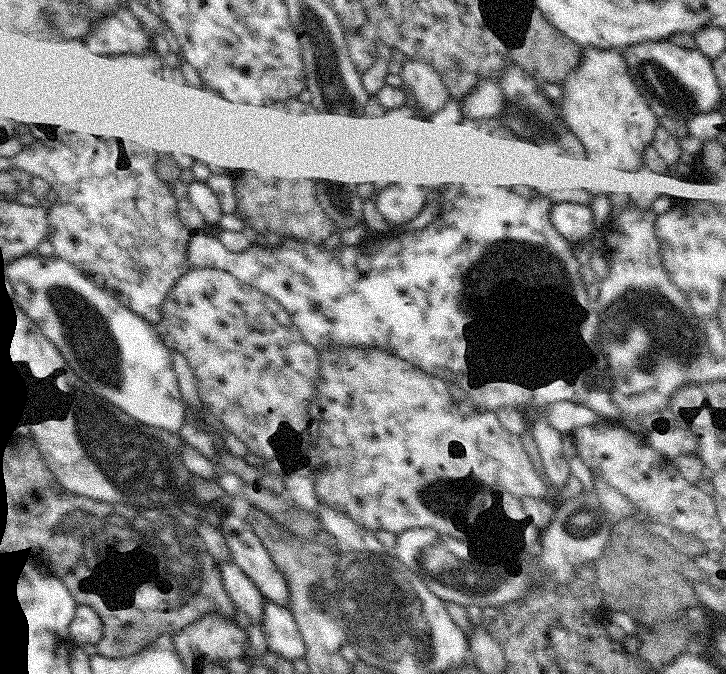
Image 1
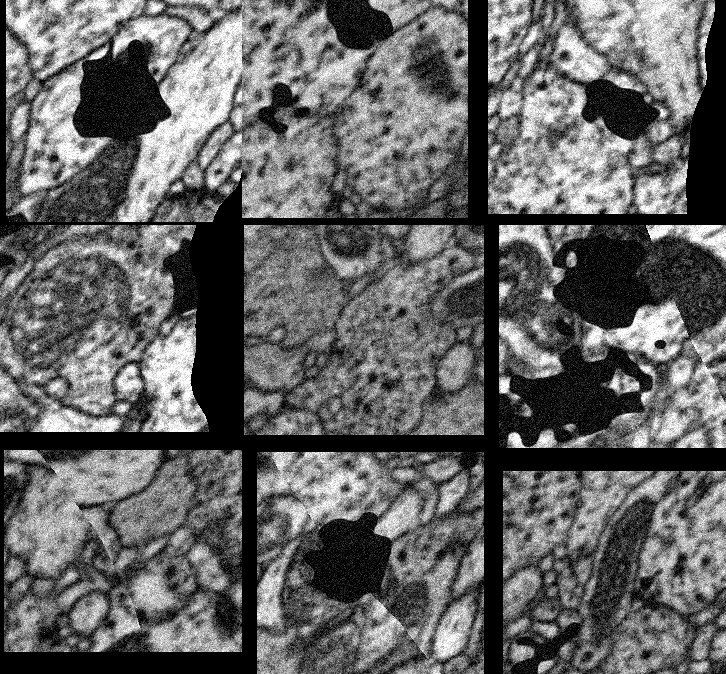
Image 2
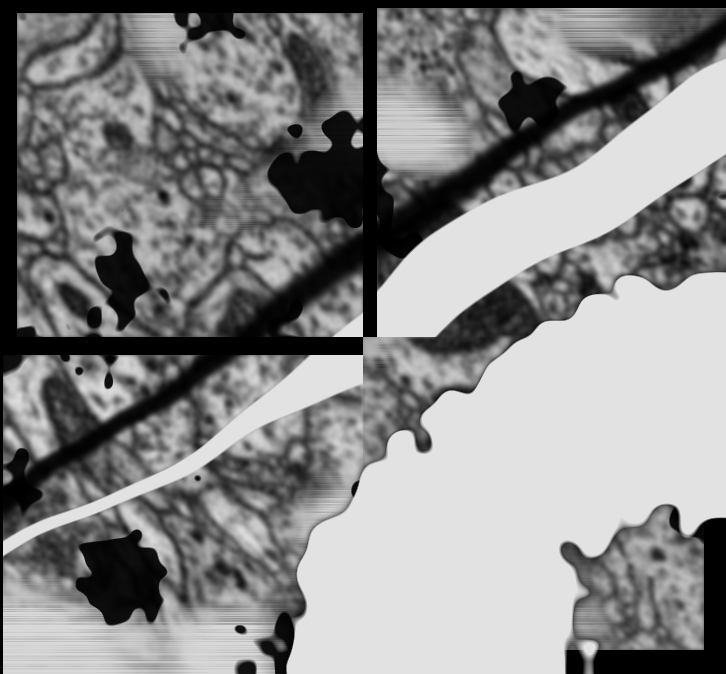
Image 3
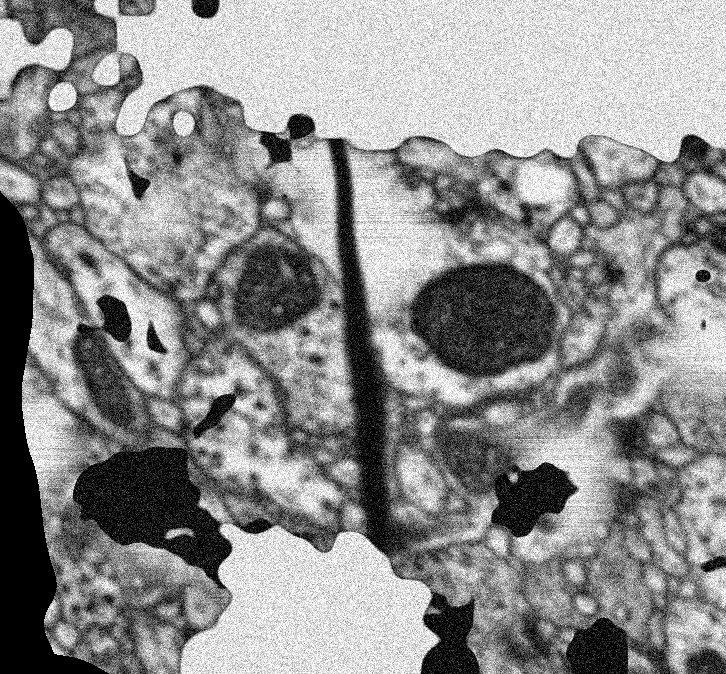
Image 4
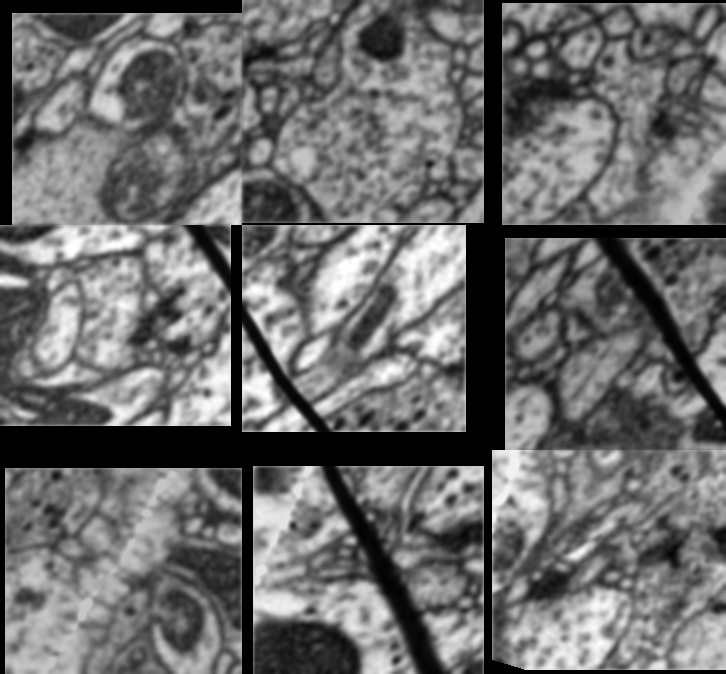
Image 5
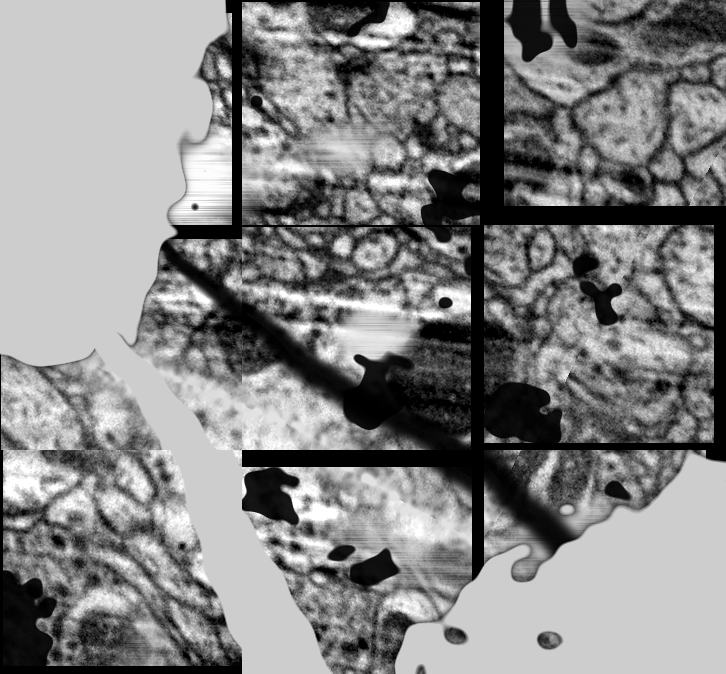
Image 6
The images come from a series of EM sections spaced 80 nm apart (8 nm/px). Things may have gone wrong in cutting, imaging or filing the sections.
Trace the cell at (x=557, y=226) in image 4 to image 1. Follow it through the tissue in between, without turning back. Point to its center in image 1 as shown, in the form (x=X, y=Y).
(x=575, y=221)

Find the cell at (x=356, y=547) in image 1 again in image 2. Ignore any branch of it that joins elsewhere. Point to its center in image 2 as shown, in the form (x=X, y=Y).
(x=401, y=517)

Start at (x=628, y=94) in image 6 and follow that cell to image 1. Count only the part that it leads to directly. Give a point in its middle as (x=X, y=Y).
(x=601, y=105)

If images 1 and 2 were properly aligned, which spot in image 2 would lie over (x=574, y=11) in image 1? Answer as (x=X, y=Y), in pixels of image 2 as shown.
(x=108, y=474)

